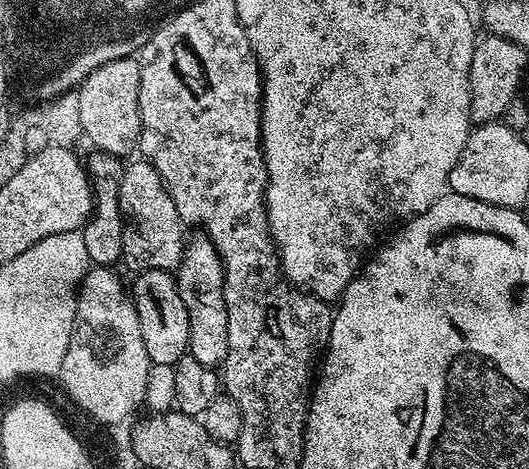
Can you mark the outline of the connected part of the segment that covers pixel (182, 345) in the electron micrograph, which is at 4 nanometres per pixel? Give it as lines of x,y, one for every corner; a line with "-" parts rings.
142,269
131,281
131,296
135,303
135,311
139,315
139,331
143,331
143,347
147,347
147,355
154,365
174,366
181,357
186,356
189,347
189,320
187,307
183,307
183,299
179,299
179,291
174,274
167,269

